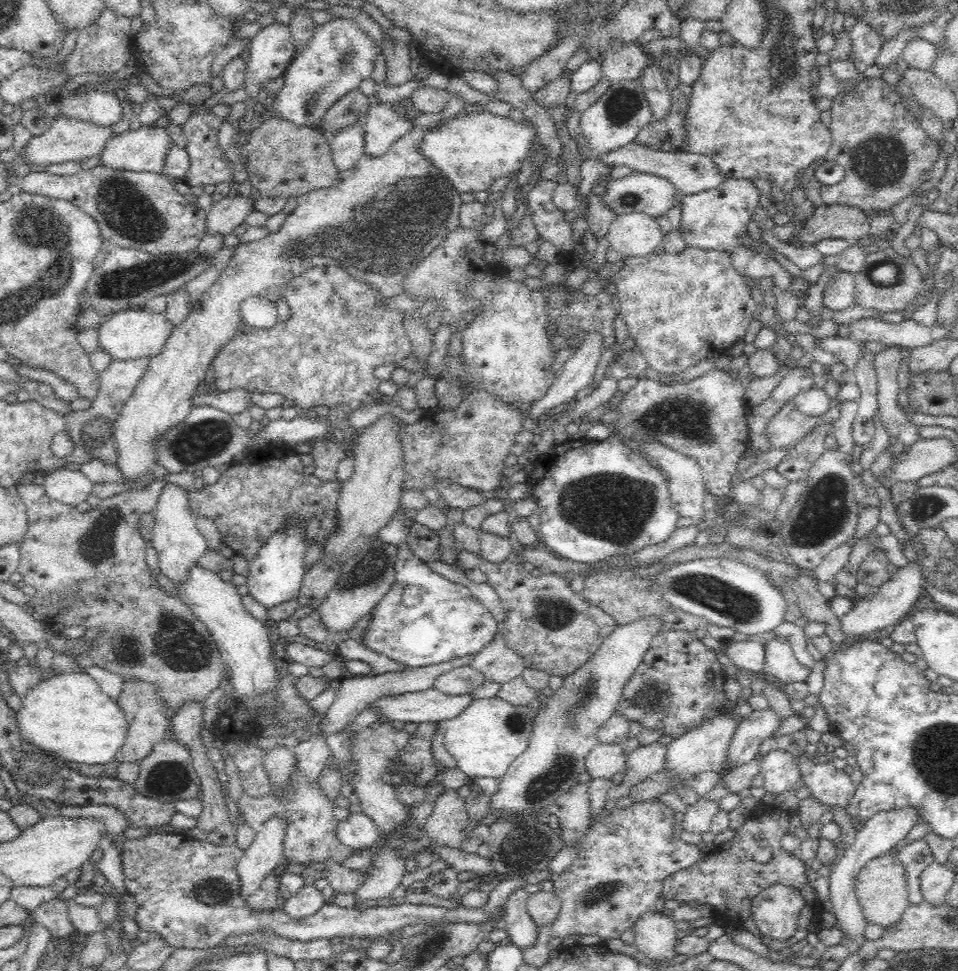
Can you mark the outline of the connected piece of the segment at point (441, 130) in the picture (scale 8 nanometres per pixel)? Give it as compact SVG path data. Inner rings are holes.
M471 109L467 113L456 115L452 120L444 120L444 124L440 126L428 127L426 136L422 138L420 151L424 157L428 158L428 161L436 165L440 173L448 177L453 189L458 193L475 193L488 190L490 185L502 176L518 173L536 138L538 138L536 127L526 119L515 122L510 117L492 114L488 111L476 112Z

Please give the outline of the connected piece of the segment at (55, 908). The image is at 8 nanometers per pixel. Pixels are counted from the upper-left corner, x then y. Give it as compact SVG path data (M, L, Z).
M56 898L42 903L33 910L32 915L54 938L68 937L76 931L68 916L68 906L62 899Z

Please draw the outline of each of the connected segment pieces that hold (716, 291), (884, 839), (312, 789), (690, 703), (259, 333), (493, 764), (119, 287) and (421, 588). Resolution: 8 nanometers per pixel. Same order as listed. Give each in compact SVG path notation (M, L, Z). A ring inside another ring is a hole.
M687 247L676 255L657 251L642 259L626 258L623 261L624 268L615 276L614 283L628 329L628 345L636 345L649 367L660 374L679 374L700 360L726 355L728 348L744 338L759 312L744 276L735 270L727 253Z
M902 808L890 811L883 811L870 818L864 826L857 832L852 844L845 850L844 856L838 858L832 872L829 875L829 898L832 903L832 912L836 916L836 926L843 934L857 946L862 946L868 939L865 936L865 928L868 921L864 918L864 913L860 908L860 903L854 894L856 878L862 867L872 859L878 858L892 850L898 842L902 842L914 827L922 824L921 814L912 808Z
M278 746L273 750L265 750L264 770L268 771L272 781L270 792L260 798L248 796L243 792L236 804L248 826L256 832L260 831L262 826L274 816L281 816L287 820L288 829L283 848L285 860L306 866L328 861L340 865L346 858L356 853L356 850L344 846L338 840L339 822L335 820L333 814L334 804L324 796L317 782L307 782L301 776L292 749Z
M662 630L652 640L639 668L632 673L630 680L622 688L617 712L626 717L630 723L638 722L642 728L658 729L662 735L678 739L685 732L699 728L706 720L712 721L713 717L725 712L724 684L727 679L724 668L718 661L718 656L702 643L702 639L688 631Z
M312 268L309 269L304 275L293 279L288 288L284 291L284 297L289 306L291 317L289 321L282 321L278 318L276 326L270 328L270 330L260 330L247 326L244 322L241 325L240 331L236 334L235 340L232 340L231 344L228 344L222 351L218 352L213 366L211 375L211 384L213 388L220 392L228 392L236 389L242 389L249 393L260 392L260 394L266 394L266 392L272 392L272 394L280 394L284 396L286 400L292 400L293 406L295 406L300 412L305 411L312 406L338 406L339 404L348 404L351 410L358 410L366 404L370 404L374 401L374 396L378 393L377 388L379 380L373 375L373 372L378 366L382 364L389 365L402 360L410 356L410 339L406 329L404 329L404 316L405 314L399 313L398 311L387 310L381 303L379 306L375 304L376 298L382 297L379 292L375 291L375 288L371 288L369 284L364 284L352 280L344 270L340 268Z
M495 698L475 700L457 718L446 720L441 727L446 730L444 745L468 778L502 778L513 761L528 747L537 714L530 707L516 707Z
M113 247L100 267L95 266L85 295L80 300L82 309L92 308L100 316L125 309L138 308L155 296L170 294L194 280L207 270L215 256L203 258L196 249L182 254L149 254L141 250Z
M402 542L396 556L396 569L394 584L389 588L386 596L374 606L372 620L364 630L362 646L383 654L404 667L419 668L430 667L454 658L475 655L482 652L496 636L498 621L492 613L470 592L469 588L454 583L432 571L426 562L420 560L409 548L408 542Z

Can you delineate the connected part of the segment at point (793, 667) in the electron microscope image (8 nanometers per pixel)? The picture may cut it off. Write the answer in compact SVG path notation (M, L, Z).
M773 635L767 636L765 643L766 660L763 673L774 677L781 686L792 686L794 682L806 683L811 668L800 665L788 641L780 642Z

